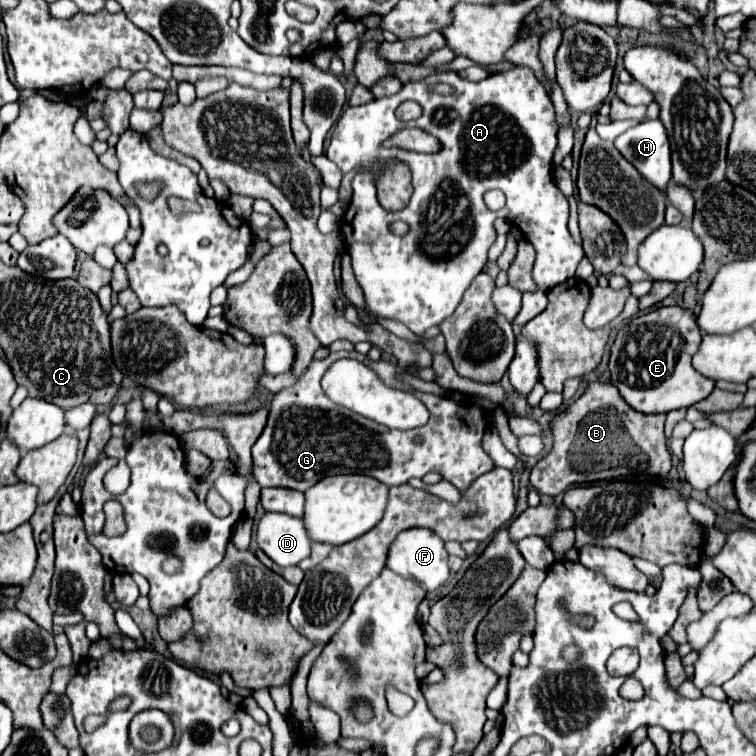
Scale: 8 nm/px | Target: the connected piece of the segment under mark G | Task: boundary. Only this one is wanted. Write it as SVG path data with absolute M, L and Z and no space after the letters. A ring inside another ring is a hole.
M338 351L330 353L322 361L314 359L308 371L300 375L296 385L276 393L270 403L268 423L252 447L252 473L260 487L288 487L296 491L308 491L324 477L352 473L370 475L386 483L388 487L396 487L406 483L410 477L422 479L426 473L436 471L454 487L458 487L460 493L464 493L476 477L496 467L490 455L482 449L484 433L490 427L488 413L476 403L474 407L468 407L468 415L462 417L462 401L416 391L416 397L420 397L420 401L424 401L430 411L428 423L412 431L394 431L372 419L352 413L350 409L336 405L334 401L328 401L328 395L322 391L320 381L328 367L342 357L354 357L362 361L364 365L380 373L380 377L388 381L388 385L416 391L400 379L404 369L398 363L386 359L372 361L368 355L360 355L358 351ZM418 437L422 439L422 443L416 443Z

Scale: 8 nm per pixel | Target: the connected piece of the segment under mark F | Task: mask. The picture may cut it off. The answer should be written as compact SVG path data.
M424 527L408 529L396 537L396 541L390 547L386 567L400 573L406 579L416 579L418 585L422 585L424 591L434 591L438 589L450 575L448 571L448 551L444 541L432 531Z

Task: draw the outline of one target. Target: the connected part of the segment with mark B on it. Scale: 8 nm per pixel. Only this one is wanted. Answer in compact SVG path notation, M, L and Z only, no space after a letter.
M592 383L568 411L554 417L554 447L550 455L536 463L530 483L538 493L556 497L570 485L614 479L614 469L618 467L666 475L670 471L670 451L664 437L664 419L666 415L646 415L628 407L614 385Z

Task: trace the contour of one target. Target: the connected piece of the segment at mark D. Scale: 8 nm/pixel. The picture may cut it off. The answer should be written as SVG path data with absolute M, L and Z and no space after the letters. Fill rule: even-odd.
M264 513L256 541L260 549L280 567L298 565L310 555L312 547L304 519L286 513Z

